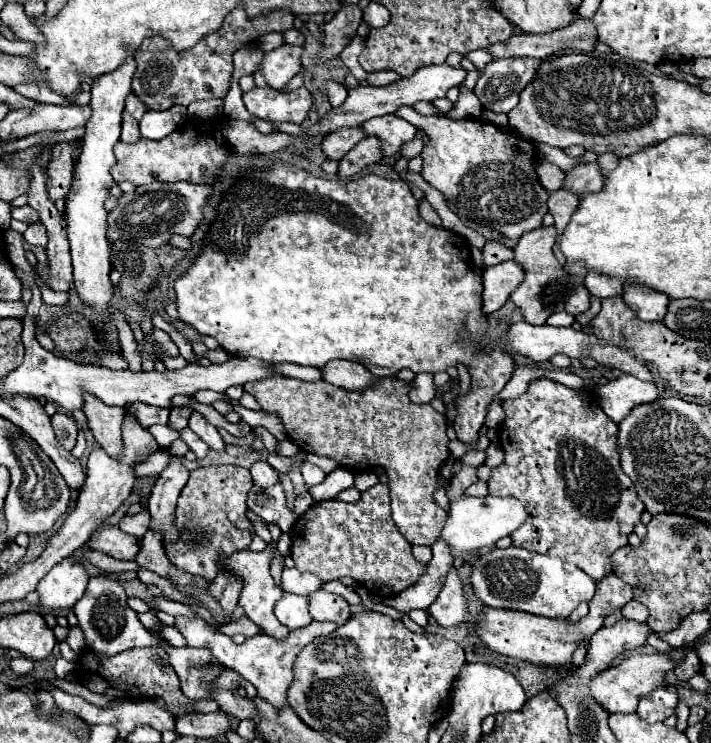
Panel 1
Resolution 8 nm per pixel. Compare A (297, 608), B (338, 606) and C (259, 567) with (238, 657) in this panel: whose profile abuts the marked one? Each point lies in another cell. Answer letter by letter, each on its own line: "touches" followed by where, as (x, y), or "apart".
A: touches (301, 627)
B: touches (325, 621)
C: touches (275, 638)

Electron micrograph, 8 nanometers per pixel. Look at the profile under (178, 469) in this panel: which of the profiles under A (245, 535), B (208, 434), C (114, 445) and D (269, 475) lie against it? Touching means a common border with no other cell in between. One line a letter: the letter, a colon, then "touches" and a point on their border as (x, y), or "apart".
A: touches (176, 504)
B: apart
C: apart
D: apart

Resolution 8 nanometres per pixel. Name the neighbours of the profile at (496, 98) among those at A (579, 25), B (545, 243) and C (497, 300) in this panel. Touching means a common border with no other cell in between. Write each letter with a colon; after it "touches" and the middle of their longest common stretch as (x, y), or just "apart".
A: touches (520, 56)
B: apart
C: apart

